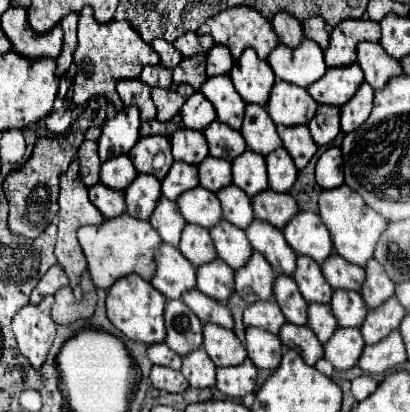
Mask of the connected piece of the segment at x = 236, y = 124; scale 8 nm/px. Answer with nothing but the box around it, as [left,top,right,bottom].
[200,74,246,130]

